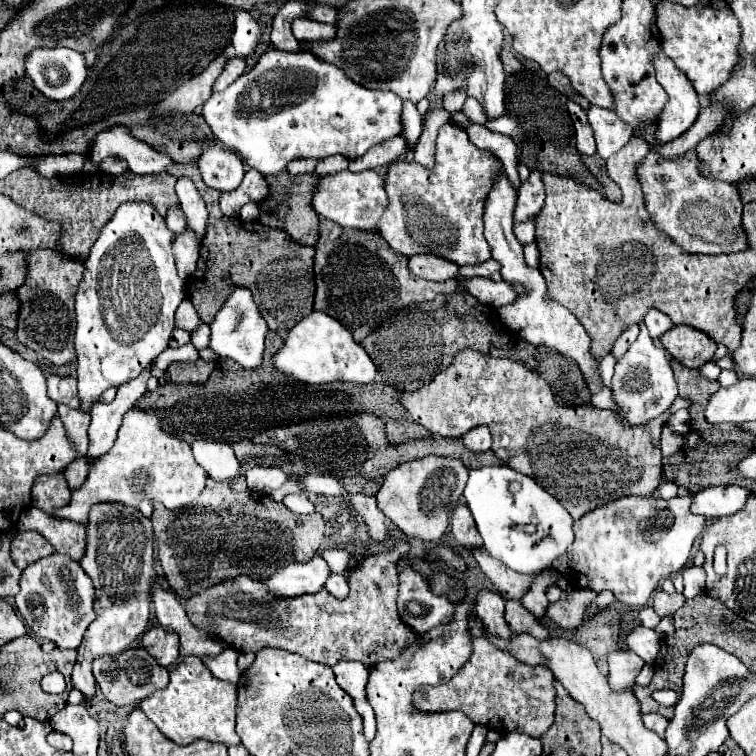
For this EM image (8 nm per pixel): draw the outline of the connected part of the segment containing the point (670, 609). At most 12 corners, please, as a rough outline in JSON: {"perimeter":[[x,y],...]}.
{"perimeter":[[682,594],[652,596],[652,608],[660,618],[674,616],[686,598]]}

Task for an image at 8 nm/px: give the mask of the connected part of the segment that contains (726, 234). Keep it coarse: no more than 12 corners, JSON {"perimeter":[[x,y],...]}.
{"perimeter":[[694,150],[636,164],[648,214],[690,254],[748,250],[742,200]]}

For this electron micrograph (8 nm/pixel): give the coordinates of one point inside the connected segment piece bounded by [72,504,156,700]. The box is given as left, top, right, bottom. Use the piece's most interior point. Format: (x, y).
(118, 558)

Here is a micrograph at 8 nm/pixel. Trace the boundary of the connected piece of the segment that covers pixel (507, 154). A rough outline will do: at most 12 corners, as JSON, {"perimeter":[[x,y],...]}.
{"perimeter":[[484,124],[466,126],[472,144],[500,158],[518,188],[516,144]]}

